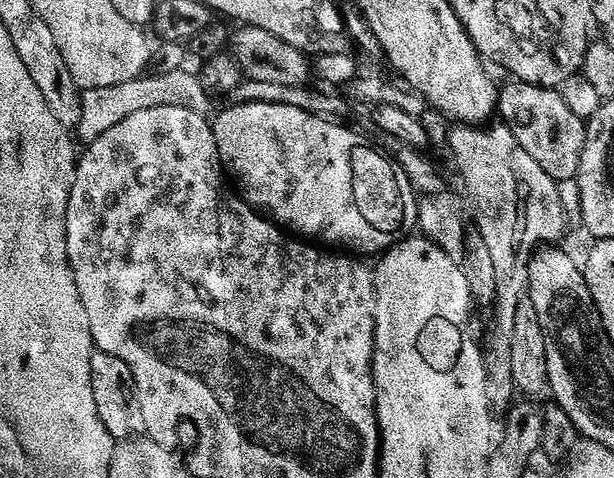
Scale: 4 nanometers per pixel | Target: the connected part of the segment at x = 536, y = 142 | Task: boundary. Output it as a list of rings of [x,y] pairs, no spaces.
[[[507,81],[499,87],[498,118],[517,137],[521,149],[549,173],[556,181],[574,180],[579,173],[581,153],[587,140],[587,123],[558,90],[550,87],[538,87],[532,83]]]

